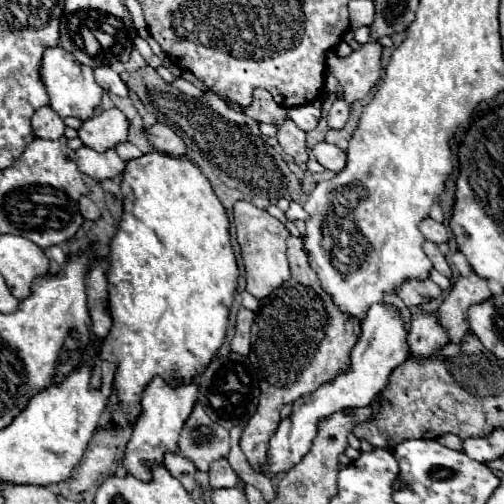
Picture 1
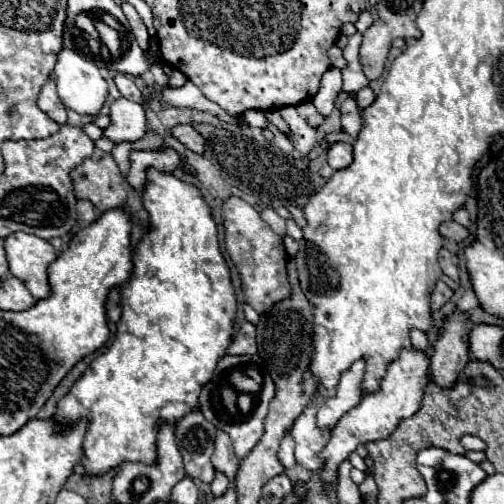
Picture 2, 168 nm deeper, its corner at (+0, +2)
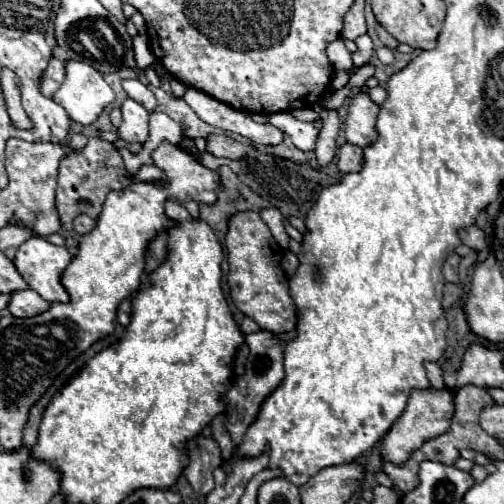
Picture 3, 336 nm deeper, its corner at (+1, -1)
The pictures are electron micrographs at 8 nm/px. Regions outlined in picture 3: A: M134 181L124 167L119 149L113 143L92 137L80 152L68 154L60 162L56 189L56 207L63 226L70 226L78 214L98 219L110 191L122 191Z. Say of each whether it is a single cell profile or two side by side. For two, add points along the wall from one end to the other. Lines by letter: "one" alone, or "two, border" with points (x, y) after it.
A: one

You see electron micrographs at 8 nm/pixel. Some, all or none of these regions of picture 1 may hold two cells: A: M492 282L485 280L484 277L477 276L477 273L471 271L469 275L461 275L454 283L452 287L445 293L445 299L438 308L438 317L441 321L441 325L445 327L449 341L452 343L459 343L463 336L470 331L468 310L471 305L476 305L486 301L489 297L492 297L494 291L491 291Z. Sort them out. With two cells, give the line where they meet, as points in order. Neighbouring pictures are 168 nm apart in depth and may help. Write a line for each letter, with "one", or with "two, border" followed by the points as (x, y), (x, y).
A: one

